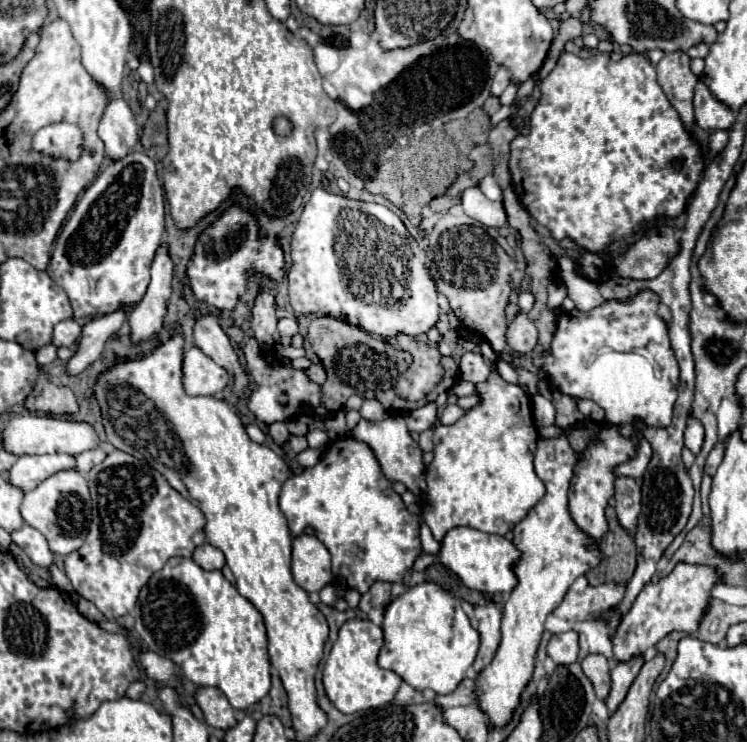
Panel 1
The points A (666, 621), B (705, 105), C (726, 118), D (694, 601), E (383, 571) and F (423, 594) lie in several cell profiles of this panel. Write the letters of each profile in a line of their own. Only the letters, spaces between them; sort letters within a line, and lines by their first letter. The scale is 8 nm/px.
A D
B C
E
F

